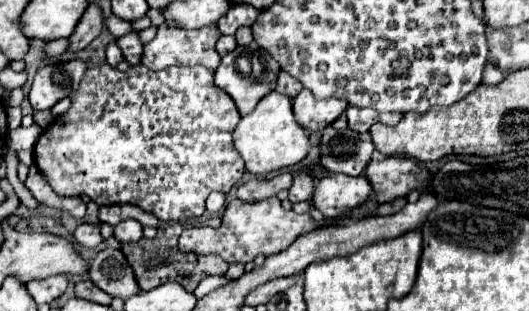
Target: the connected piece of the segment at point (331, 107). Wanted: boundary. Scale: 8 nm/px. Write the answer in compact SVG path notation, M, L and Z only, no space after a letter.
M301 90L293 98L293 112L297 122L305 130L313 130L313 132L329 126L335 118L339 118L339 114L345 112L347 106L349 104L345 100L337 100L337 98L315 100L311 90Z

